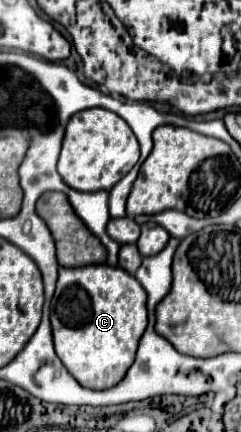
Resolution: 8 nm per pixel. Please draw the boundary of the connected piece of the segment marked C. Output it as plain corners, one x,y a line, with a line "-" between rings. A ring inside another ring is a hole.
108,264
60,268
50,320
62,364
84,388
106,390
126,376
136,358
138,342
148,324
146,290
132,274

